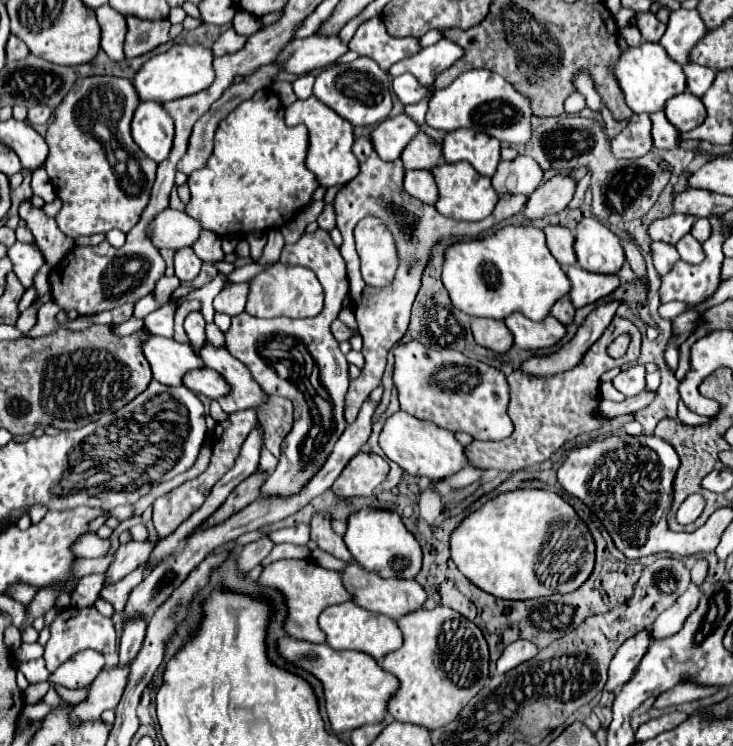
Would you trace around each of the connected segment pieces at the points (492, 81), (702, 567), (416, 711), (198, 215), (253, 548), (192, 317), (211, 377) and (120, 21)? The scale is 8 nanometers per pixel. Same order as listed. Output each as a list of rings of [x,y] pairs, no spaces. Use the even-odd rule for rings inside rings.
[[[487,70],[463,72],[451,86],[435,90],[427,110],[427,124],[437,130],[451,132],[457,128],[471,128],[487,136],[495,136],[499,142],[507,142],[511,146],[527,144],[531,140],[533,134],[531,118],[533,114],[529,96],[519,92],[499,74]]]
[[[697,558],[695,560],[695,564],[691,566],[691,578],[693,578],[693,582],[701,582],[703,580],[703,576],[707,574],[707,566],[709,566],[707,558]]]
[[[437,606],[433,610],[423,610],[423,608],[415,610],[407,616],[399,618],[397,624],[403,632],[405,642],[399,650],[387,654],[381,662],[381,666],[387,672],[393,672],[401,682],[397,694],[389,702],[389,714],[399,722],[417,724],[417,726],[423,726],[427,730],[443,728],[443,726],[451,724],[461,714],[461,710],[467,706],[467,702],[471,698],[475,698],[475,694],[479,694],[479,690],[487,684],[487,680],[489,680],[487,642],[485,642],[481,630],[471,620],[467,620],[459,612],[445,608],[445,606]]]
[[[265,88],[265,90],[259,90],[255,92],[253,98],[241,102],[233,112],[229,112],[217,126],[217,132],[215,132],[215,150],[213,154],[209,156],[207,164],[201,168],[201,170],[195,170],[191,176],[189,176],[189,188],[191,188],[191,200],[187,202],[185,206],[185,212],[195,218],[205,230],[211,230],[211,232],[244,232],[246,235],[252,232],[265,232],[271,229],[280,229],[285,226],[297,212],[301,212],[305,206],[309,206],[313,202],[313,192],[317,190],[319,182],[315,178],[315,174],[311,174],[305,166],[305,158],[307,158],[307,150],[309,150],[309,140],[307,140],[307,128],[305,126],[295,126],[295,128],[289,128],[285,124],[285,106],[281,104],[279,96]]]
[[[263,536],[263,538],[259,538],[259,540],[255,540],[255,542],[247,544],[247,546],[243,546],[243,550],[239,552],[239,560],[237,560],[239,568],[243,572],[249,572],[251,568],[255,568],[271,552],[273,546],[275,544],[273,544],[273,540],[269,536]]]
[[[199,310],[189,312],[183,326],[189,336],[189,342],[193,344],[195,350],[199,350],[205,344],[205,318],[203,318],[203,314]]]
[[[209,368],[189,372],[183,378],[183,384],[189,390],[193,390],[197,394],[205,394],[211,400],[217,400],[219,396],[227,396],[231,392],[231,386],[227,384],[227,380],[223,380],[223,376],[219,376],[219,372],[209,370]]]
[[[109,4],[97,8],[95,12],[97,12],[97,20],[101,24],[101,48],[107,52],[107,56],[111,60],[115,60],[115,62],[125,60],[125,52],[123,52],[123,42],[125,42],[125,34],[127,34],[125,16],[115,12]]]

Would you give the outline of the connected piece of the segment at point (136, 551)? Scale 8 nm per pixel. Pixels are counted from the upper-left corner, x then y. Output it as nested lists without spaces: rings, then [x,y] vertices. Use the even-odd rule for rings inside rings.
[[[127,542],[121,544],[117,548],[117,552],[113,554],[113,562],[105,572],[105,584],[103,586],[111,586],[115,582],[119,582],[121,578],[125,578],[129,572],[133,572],[139,564],[143,564],[155,544],[149,542]]]

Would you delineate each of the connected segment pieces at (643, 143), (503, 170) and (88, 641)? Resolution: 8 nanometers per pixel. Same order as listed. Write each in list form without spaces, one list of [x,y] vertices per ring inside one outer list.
[[[633,114],[629,124],[611,140],[617,158],[641,158],[653,148],[649,114]]]
[[[517,156],[511,162],[499,162],[493,180],[497,194],[525,194],[529,196],[543,182],[541,166],[529,156]]]
[[[93,606],[81,608],[81,610],[79,608],[61,610],[59,616],[51,622],[49,632],[51,632],[51,638],[49,638],[49,642],[45,646],[45,654],[43,654],[49,672],[55,672],[65,660],[69,660],[73,654],[77,654],[85,648],[97,650],[101,654],[111,654],[117,650],[117,634],[115,634],[111,618],[101,616]]]

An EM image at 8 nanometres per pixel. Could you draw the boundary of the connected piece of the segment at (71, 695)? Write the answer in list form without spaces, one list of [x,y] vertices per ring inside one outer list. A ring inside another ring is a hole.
[[[53,684],[53,688],[55,688],[57,694],[61,696],[61,700],[73,702],[73,704],[77,704],[79,700],[85,700],[85,696],[88,694],[88,691],[85,689],[69,690],[69,688],[63,688],[63,686],[59,686],[59,684]]]

